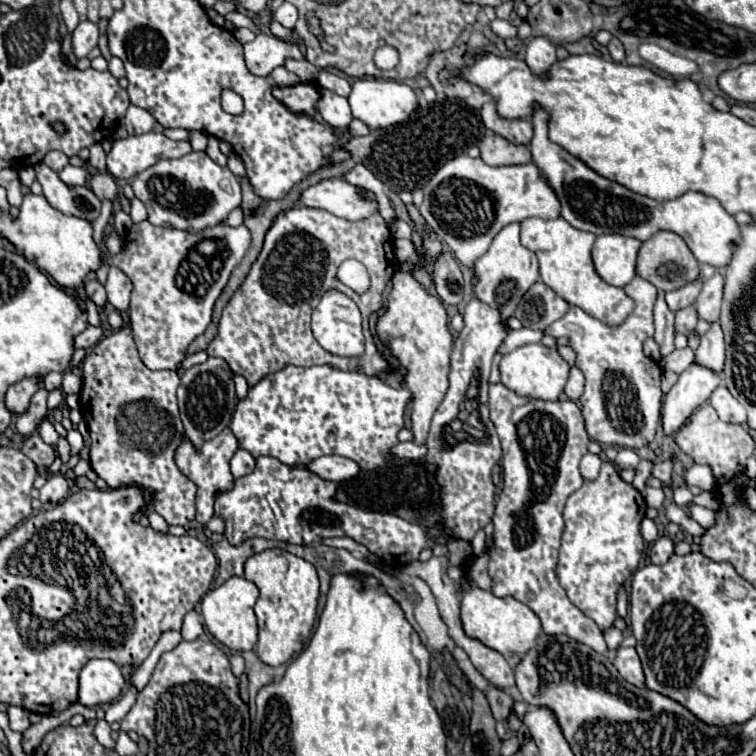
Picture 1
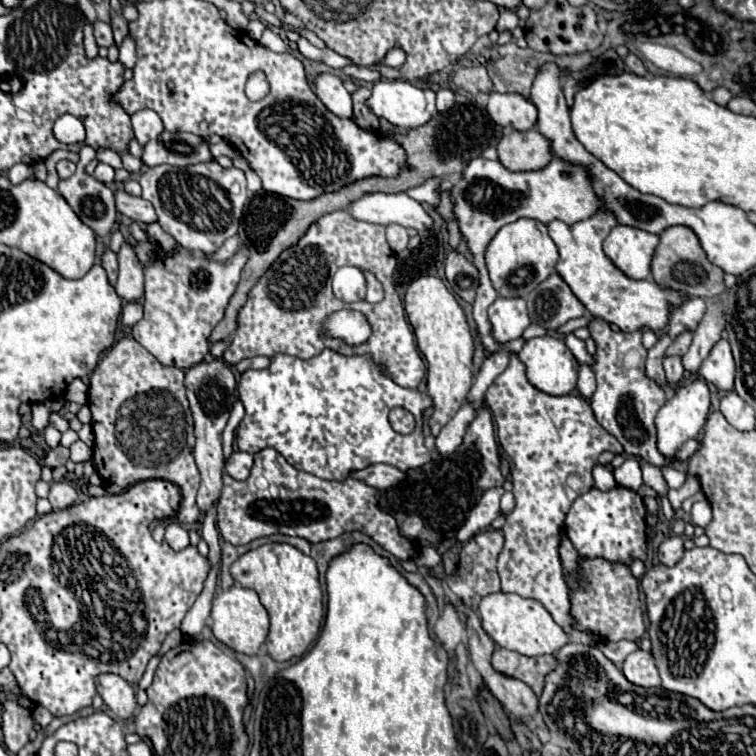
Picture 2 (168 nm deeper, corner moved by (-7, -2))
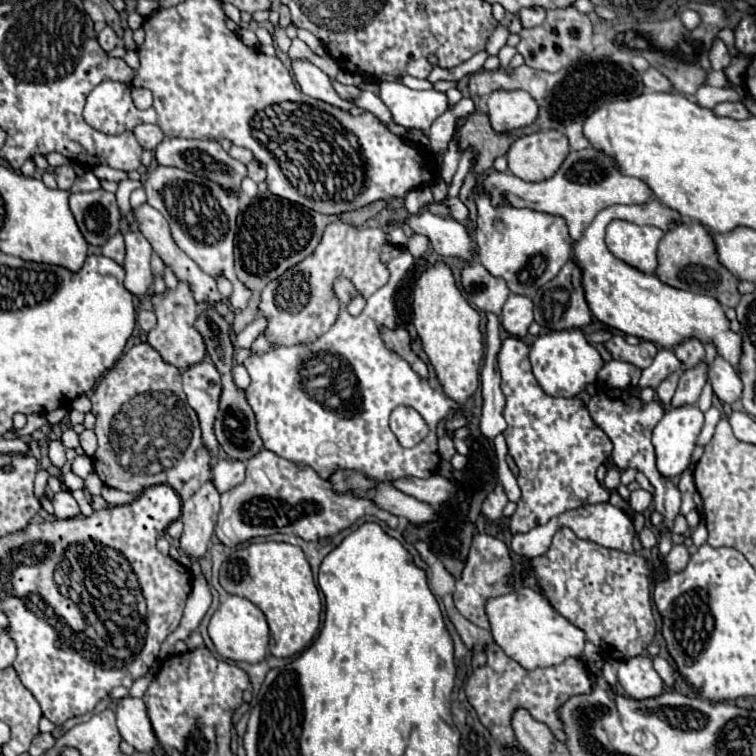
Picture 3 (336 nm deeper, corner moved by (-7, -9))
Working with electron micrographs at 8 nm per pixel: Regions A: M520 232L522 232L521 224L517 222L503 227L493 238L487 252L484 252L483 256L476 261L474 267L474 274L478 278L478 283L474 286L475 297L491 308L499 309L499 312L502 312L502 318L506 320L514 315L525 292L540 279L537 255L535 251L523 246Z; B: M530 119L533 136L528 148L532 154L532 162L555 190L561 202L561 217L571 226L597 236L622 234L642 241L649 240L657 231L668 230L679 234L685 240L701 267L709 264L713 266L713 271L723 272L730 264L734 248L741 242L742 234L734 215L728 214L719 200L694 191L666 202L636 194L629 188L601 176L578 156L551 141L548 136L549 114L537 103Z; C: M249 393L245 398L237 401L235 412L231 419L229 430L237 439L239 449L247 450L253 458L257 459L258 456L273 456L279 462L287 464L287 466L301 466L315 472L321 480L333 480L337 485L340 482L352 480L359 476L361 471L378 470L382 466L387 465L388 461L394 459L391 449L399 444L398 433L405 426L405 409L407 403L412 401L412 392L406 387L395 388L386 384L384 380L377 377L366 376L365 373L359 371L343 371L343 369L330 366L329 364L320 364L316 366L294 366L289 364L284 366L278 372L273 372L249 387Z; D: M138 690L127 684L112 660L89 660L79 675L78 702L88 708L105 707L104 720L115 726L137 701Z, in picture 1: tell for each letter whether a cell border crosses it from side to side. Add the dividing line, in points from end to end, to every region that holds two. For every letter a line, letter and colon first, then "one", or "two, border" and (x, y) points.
A: one
B: one
C: two, border (306, 467), (316, 457), (326, 454), (338, 454), (349, 457), (362, 470)
D: two, border (127, 684), (119, 697), (104, 706)

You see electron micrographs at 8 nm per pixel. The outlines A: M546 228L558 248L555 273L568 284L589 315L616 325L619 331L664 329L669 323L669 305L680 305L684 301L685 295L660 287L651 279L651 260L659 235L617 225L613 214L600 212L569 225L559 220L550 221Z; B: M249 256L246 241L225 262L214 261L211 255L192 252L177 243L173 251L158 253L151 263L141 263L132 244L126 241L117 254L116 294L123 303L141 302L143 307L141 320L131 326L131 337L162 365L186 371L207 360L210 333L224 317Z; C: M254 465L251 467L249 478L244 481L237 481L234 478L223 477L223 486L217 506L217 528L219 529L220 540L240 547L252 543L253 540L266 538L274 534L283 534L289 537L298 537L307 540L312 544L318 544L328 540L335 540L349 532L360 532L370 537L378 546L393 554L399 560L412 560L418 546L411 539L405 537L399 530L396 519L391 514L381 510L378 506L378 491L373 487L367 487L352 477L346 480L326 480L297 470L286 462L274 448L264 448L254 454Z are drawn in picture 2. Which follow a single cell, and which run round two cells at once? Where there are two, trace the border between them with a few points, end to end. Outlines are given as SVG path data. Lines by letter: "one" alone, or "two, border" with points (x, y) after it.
A: two, border (617, 225), (602, 240), (603, 253), (631, 279), (650, 279)
B: two, border (141, 263), (144, 276), (144, 290), (141, 302)
C: one

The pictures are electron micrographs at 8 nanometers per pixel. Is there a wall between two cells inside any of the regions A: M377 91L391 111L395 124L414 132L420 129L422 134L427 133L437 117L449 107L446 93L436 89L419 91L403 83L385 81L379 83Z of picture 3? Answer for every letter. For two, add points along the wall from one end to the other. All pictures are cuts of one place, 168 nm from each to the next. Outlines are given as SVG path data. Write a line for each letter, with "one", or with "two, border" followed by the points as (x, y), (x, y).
A: one

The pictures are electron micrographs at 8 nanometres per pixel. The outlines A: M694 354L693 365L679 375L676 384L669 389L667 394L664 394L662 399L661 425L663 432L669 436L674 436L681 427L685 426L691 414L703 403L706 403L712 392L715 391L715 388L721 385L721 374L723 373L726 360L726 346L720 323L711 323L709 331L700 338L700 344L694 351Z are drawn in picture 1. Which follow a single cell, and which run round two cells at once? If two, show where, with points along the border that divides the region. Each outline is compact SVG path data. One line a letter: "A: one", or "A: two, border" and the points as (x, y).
A: two, border (694, 363), (708, 367), (720, 374)

